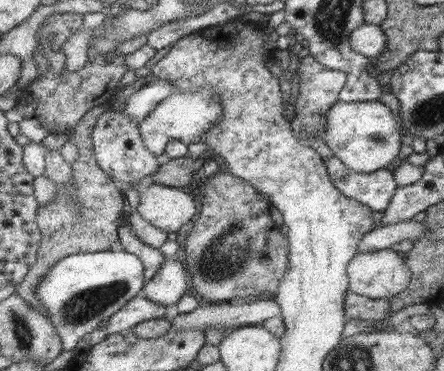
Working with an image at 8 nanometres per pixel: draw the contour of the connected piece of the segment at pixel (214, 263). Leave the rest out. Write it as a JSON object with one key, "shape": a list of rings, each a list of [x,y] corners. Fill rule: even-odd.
{"shape":[[[220,171],[206,181],[201,201],[198,219],[184,244],[196,296],[210,302],[247,301],[263,294],[276,296],[289,268],[290,244],[286,233],[280,232],[280,226],[274,226],[268,212],[268,200],[264,200],[264,196],[246,180]]]}

